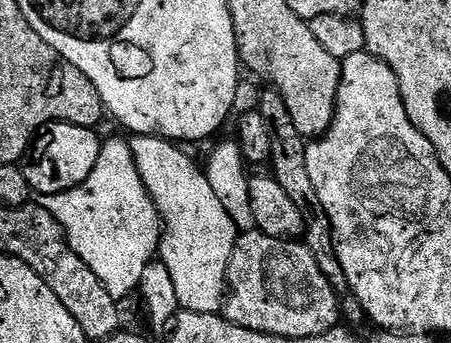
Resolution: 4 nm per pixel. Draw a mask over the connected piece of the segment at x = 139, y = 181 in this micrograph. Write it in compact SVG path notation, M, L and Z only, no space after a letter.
M135 135L131 140L134 141L131 142L130 148L122 140L105 141L102 144L100 154L96 158L96 166L92 166L92 174L88 174L88 178L84 182L80 182L80 186L76 186L72 190L61 192L55 196L41 197L40 206L44 210L48 210L48 214L52 214L52 218L56 218L56 222L62 227L62 232L66 236L66 241L72 246L72 250L84 261L88 266L88 270L92 270L92 274L96 274L96 278L100 278L104 290L108 290L108 294L112 294L114 300L125 302L130 295L133 294L134 296L139 291L144 268L156 260L159 255L157 254L158 243L162 240L160 261L168 268L168 273L170 273L172 283L174 283L179 309L192 313L219 313L225 299L226 270L228 262L231 260L234 244L239 238L240 229L234 225L232 218L228 218L228 210L224 210L224 206L220 203L220 198L216 198L216 194L212 191L212 184L208 182L206 173L200 167L199 161L197 164L188 153L181 152L178 149L181 147L175 141L155 135Z

